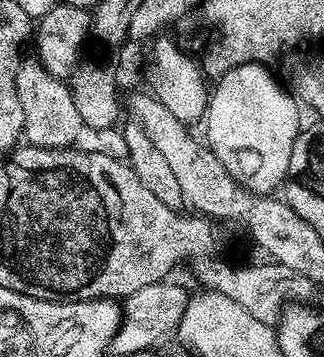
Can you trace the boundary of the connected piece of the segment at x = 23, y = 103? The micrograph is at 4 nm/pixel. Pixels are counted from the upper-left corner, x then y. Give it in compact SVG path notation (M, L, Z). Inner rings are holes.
M23 57L16 72L16 92L20 96L20 108L24 112L22 133L25 141L32 146L49 150L64 150L75 145L78 133L84 127L80 112L76 112L76 100L72 100L69 85L61 78L54 78L37 57Z

